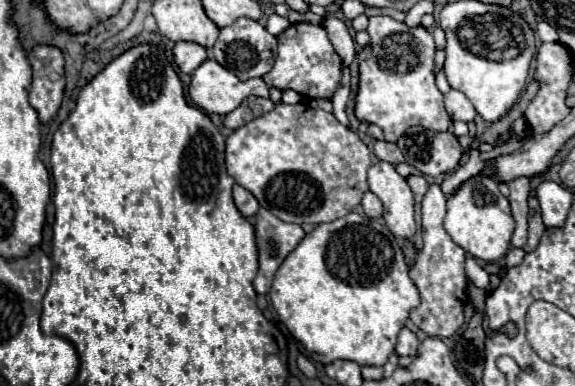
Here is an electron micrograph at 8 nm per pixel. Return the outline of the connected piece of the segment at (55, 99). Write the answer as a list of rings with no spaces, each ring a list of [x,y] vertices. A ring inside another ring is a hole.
[[[36,46],[28,60],[34,74],[30,88],[30,104],[38,112],[40,122],[48,124],[62,104],[64,58],[62,52],[54,46]]]

